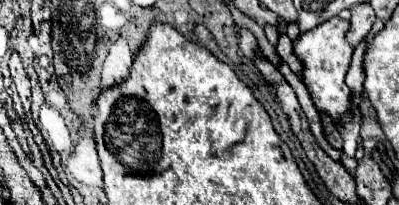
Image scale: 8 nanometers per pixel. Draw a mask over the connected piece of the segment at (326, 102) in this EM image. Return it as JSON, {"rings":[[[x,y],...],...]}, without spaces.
{"rings":[[[331,17],[325,23],[317,25],[311,31],[305,31],[293,41],[293,53],[303,63],[301,81],[305,83],[313,105],[319,111],[319,117],[329,117],[331,121],[339,121],[349,109],[351,109],[351,91],[345,85],[345,73],[351,63],[351,45],[345,41],[345,33],[349,29],[349,21],[343,21],[339,17]]]}

